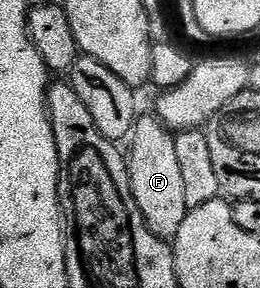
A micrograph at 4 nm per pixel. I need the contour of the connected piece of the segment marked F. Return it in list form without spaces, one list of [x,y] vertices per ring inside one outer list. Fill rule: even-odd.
[[[141,115],[133,124],[128,145],[127,164],[131,195],[147,227],[151,227],[154,235],[172,239],[177,236],[179,227],[183,227],[183,219],[190,211],[187,207],[187,194],[183,188],[183,174],[175,152],[175,136],[156,116]]]

